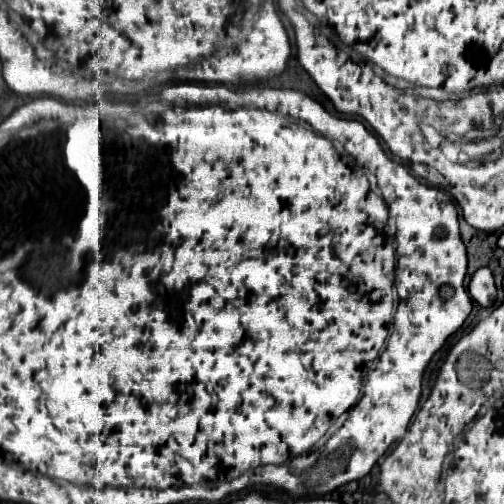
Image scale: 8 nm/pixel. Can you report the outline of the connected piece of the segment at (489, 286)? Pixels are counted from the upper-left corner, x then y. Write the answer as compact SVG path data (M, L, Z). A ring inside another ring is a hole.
M478 268L468 284L470 296L480 304L480 306L492 306L496 302L496 286L490 268Z

